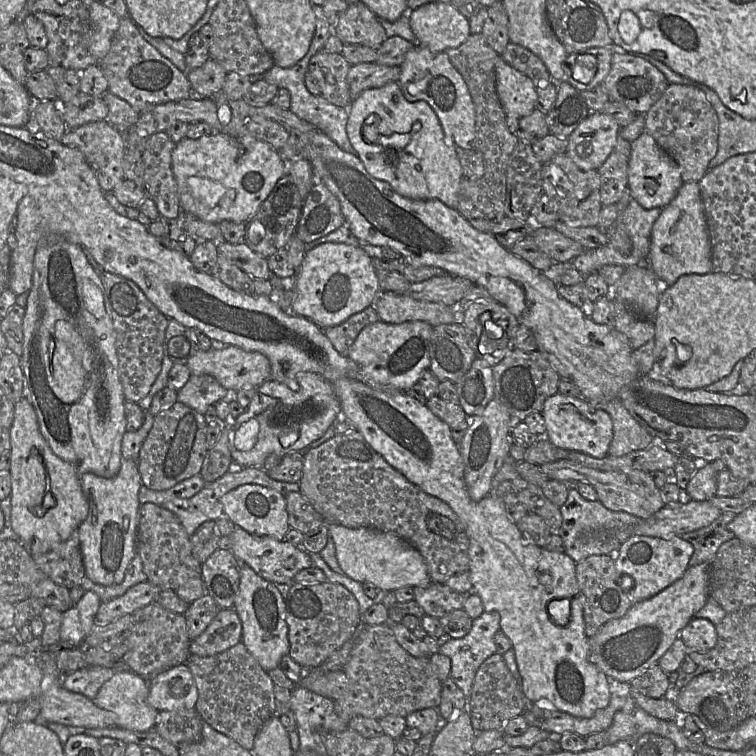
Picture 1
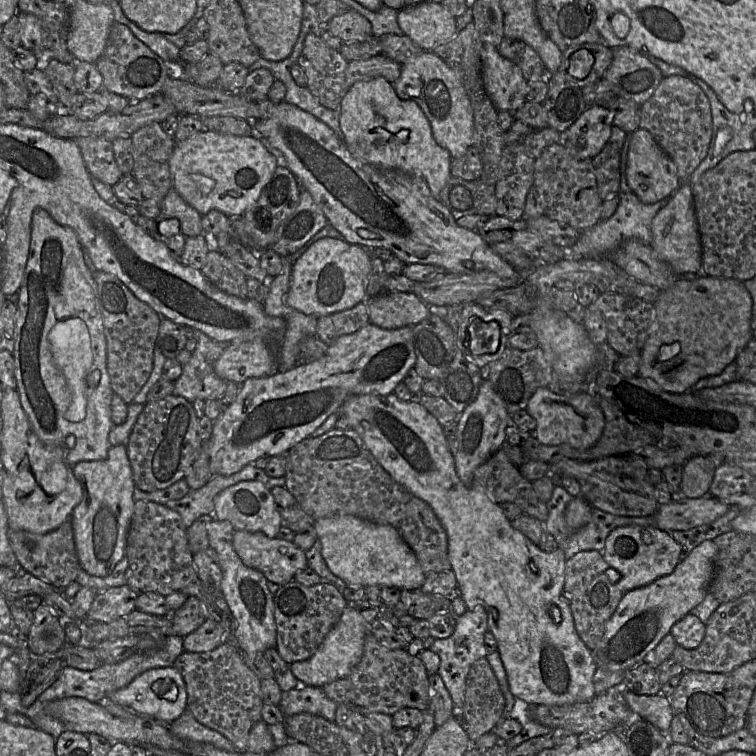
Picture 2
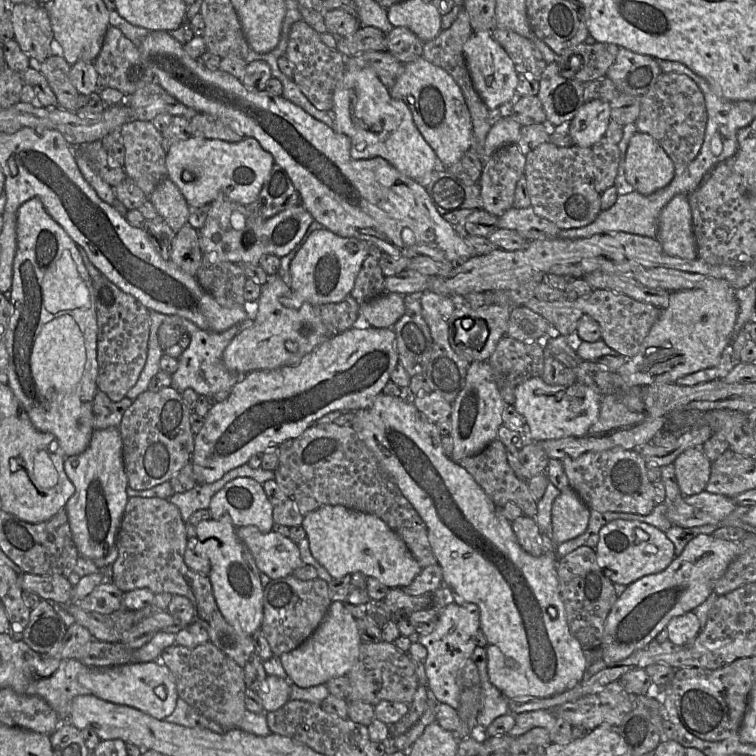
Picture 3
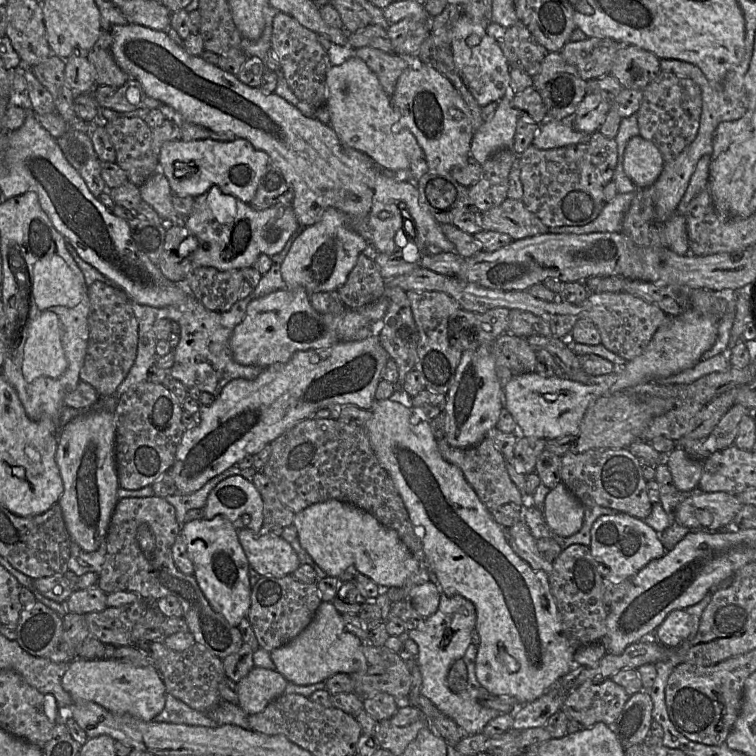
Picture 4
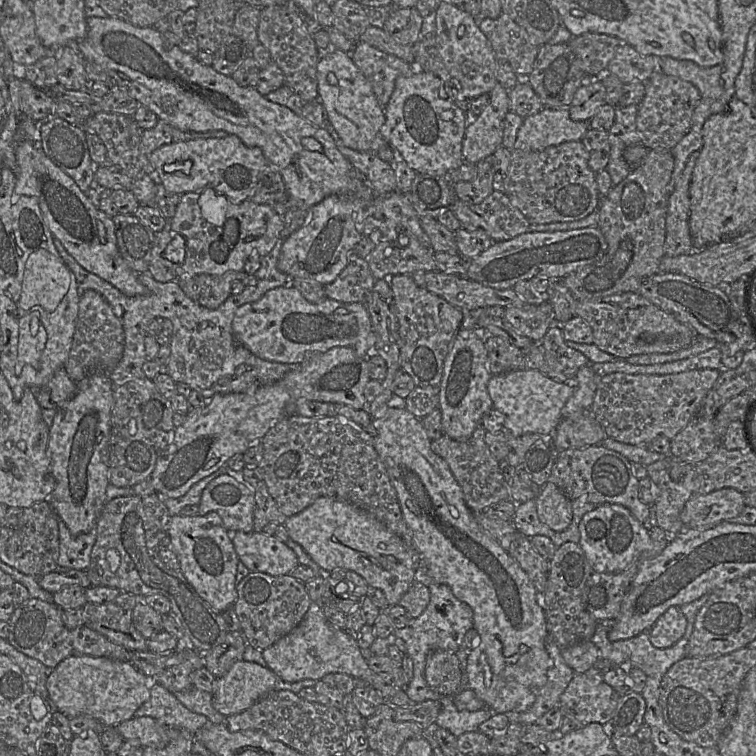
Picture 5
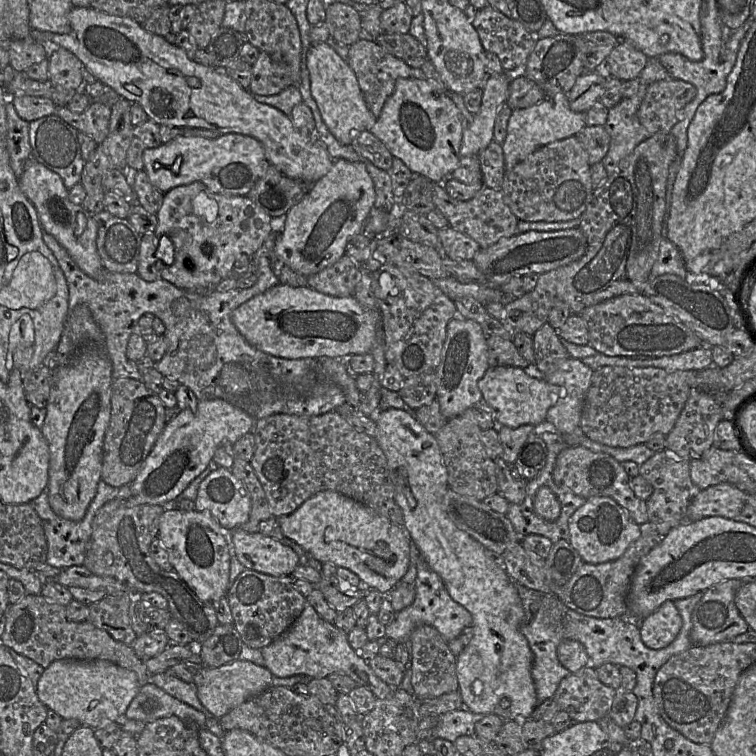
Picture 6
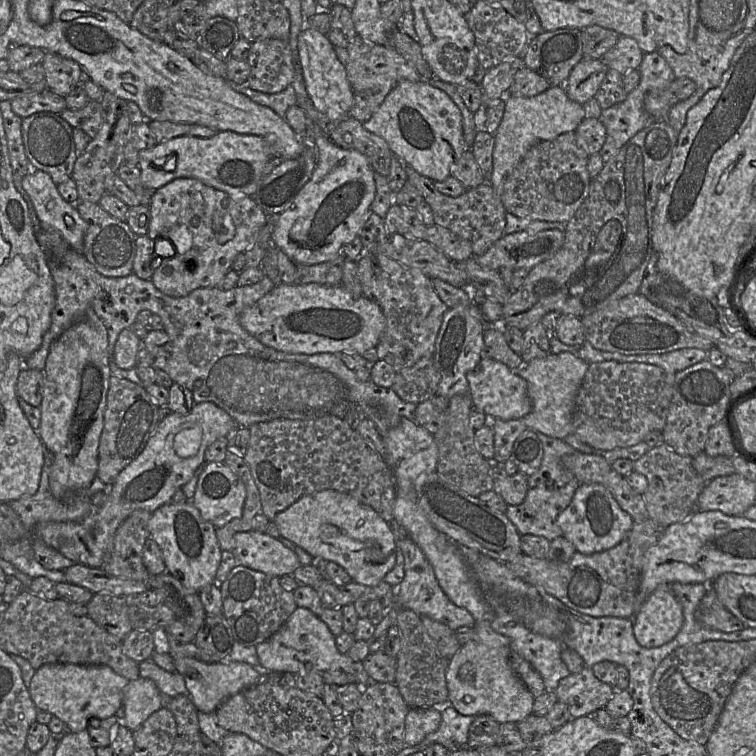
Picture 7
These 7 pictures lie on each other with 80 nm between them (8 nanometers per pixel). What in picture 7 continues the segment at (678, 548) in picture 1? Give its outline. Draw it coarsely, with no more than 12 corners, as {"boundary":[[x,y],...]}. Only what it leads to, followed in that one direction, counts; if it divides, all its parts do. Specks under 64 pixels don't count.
{"boundary":[[578,486],[557,523],[576,551],[620,543],[634,521],[604,486]]}

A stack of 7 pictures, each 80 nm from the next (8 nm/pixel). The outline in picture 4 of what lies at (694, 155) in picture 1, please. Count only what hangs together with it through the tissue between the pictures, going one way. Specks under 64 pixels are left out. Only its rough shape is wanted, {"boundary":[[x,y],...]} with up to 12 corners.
{"boundary":[[663,71],[642,91],[639,135],[671,161],[697,135],[701,91]]}

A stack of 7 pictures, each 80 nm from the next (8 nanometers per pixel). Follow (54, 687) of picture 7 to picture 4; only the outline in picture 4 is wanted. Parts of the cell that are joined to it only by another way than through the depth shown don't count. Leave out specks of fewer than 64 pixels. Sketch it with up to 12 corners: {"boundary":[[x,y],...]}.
{"boundary":[[75,658],[75,701],[153,721],[167,690],[155,667]]}

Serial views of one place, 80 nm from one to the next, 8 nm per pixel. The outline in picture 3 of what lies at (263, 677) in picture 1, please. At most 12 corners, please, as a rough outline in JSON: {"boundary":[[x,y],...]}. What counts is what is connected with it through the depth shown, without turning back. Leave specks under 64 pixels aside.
{"boundary":[[210,642],[161,654],[178,697],[224,729],[246,712],[242,668]]}

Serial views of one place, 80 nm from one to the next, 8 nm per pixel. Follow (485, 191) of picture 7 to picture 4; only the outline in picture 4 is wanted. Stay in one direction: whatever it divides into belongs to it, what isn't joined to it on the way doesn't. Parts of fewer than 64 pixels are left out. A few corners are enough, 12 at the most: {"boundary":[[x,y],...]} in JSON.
{"boundary":[[521,200],[477,212],[482,230],[513,240],[549,233]]}

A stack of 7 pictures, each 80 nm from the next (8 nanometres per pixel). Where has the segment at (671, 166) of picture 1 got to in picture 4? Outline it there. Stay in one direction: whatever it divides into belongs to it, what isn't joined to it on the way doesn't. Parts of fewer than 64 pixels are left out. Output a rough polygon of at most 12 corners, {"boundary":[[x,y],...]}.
{"boundary":[[632,137],[623,168],[637,189],[652,186],[665,160],[657,146]]}

